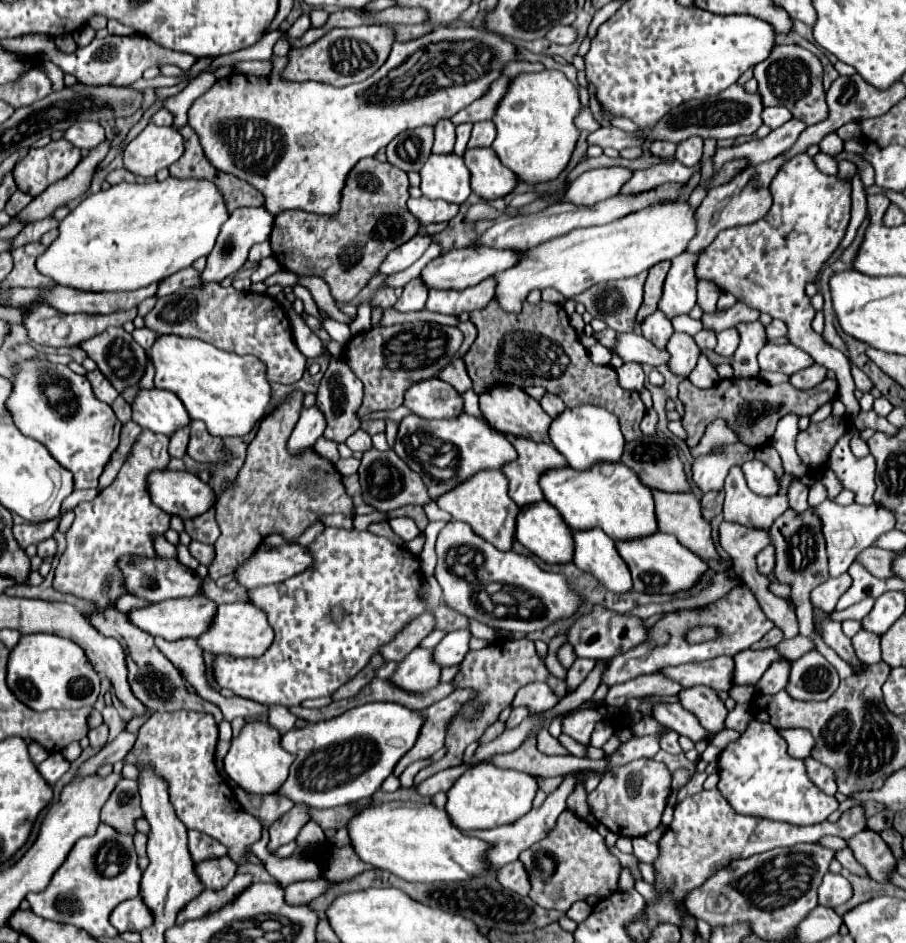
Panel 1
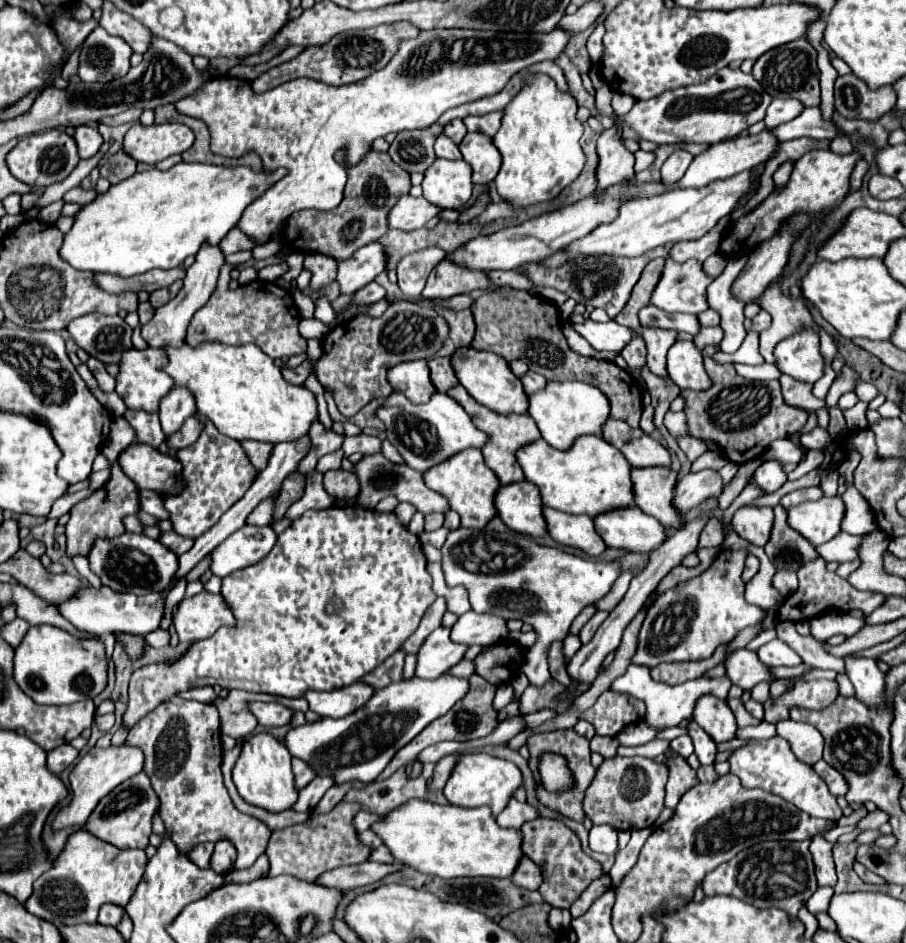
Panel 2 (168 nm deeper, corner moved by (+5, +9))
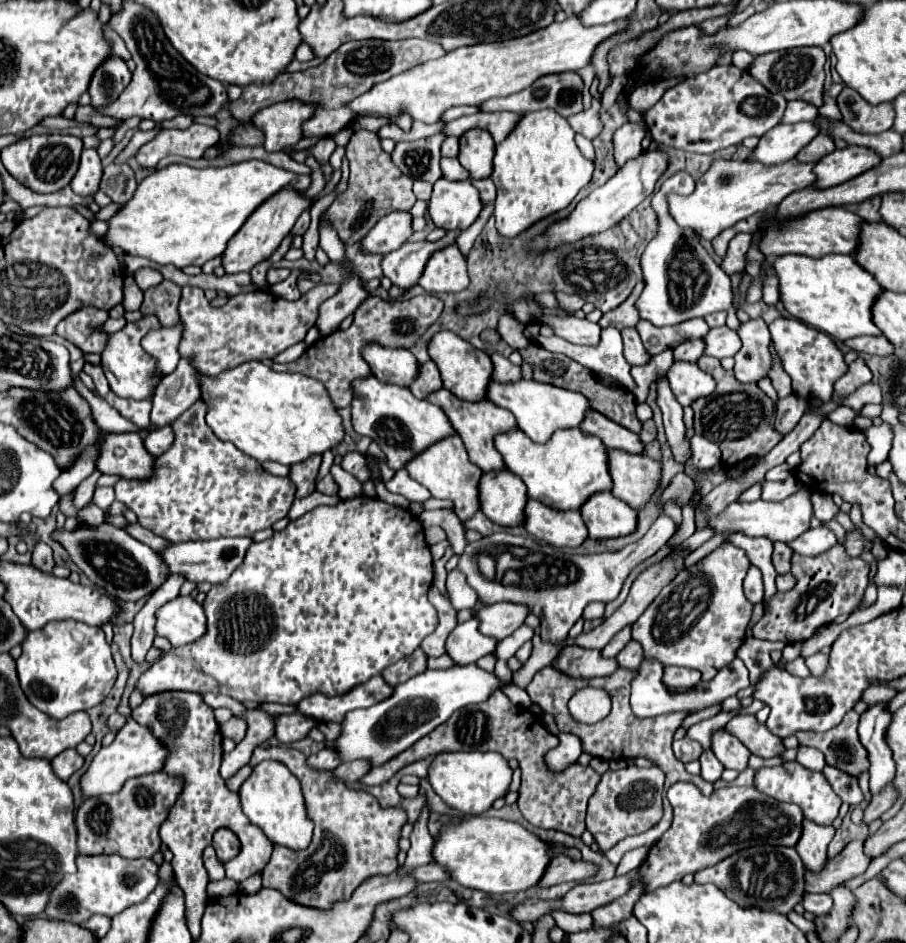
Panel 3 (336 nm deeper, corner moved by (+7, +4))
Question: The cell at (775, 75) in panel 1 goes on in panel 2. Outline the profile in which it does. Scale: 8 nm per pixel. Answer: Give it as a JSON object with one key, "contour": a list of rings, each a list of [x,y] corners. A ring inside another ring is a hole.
{"contour":[[[806,38],[768,50],[768,54],[762,54],[756,60],[752,74],[774,98],[796,98],[804,106],[820,106],[820,72],[816,66],[816,50]]]}

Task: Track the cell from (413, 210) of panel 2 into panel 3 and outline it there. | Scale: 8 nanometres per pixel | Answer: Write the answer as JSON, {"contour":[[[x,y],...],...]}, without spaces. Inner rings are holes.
{"contour":[[[394,211],[372,227],[372,231],[362,239],[360,247],[366,253],[388,253],[402,247],[412,233],[412,215],[408,211]]]}

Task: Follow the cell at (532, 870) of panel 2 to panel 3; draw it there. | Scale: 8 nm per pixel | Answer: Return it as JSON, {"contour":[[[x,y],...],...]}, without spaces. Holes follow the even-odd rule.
{"contour":[[[554,855],[550,859],[550,867],[546,867],[546,875],[542,881],[538,881],[538,887],[552,887],[562,881],[584,881],[586,877],[594,875],[594,865],[588,865],[584,861],[572,861],[566,855]]]}

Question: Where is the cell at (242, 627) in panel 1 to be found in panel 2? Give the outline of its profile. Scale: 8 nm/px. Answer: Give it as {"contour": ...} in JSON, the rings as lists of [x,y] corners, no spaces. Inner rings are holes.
{"contour":[[[208,592],[184,598],[178,602],[174,612],[174,630],[178,632],[180,642],[188,644],[210,638],[220,626],[232,626],[232,622],[232,612],[228,612],[228,606],[222,602],[222,598]]]}

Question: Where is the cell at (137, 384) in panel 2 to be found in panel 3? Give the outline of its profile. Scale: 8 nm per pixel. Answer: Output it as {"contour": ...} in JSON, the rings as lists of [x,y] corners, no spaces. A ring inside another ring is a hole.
{"contour":[[[144,317],[142,321],[138,323],[128,323],[124,329],[116,331],[110,335],[110,341],[108,341],[108,347],[104,349],[102,353],[102,369],[106,373],[106,379],[110,383],[110,389],[118,395],[118,397],[126,397],[126,399],[136,399],[136,401],[142,401],[142,399],[152,399],[154,395],[154,387],[156,383],[162,379],[162,375],[158,375],[158,369],[156,369],[156,363],[154,363],[154,357],[148,355],[142,345],[140,345],[140,339],[148,333],[148,329],[152,327],[158,327],[158,319],[156,317]]]}

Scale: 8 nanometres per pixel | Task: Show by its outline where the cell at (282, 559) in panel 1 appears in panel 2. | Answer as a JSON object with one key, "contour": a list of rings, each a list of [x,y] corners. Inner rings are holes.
{"contour":[[[244,526],[212,550],[210,570],[224,578],[242,566],[252,566],[272,550],[274,542],[276,534],[270,526]]]}

